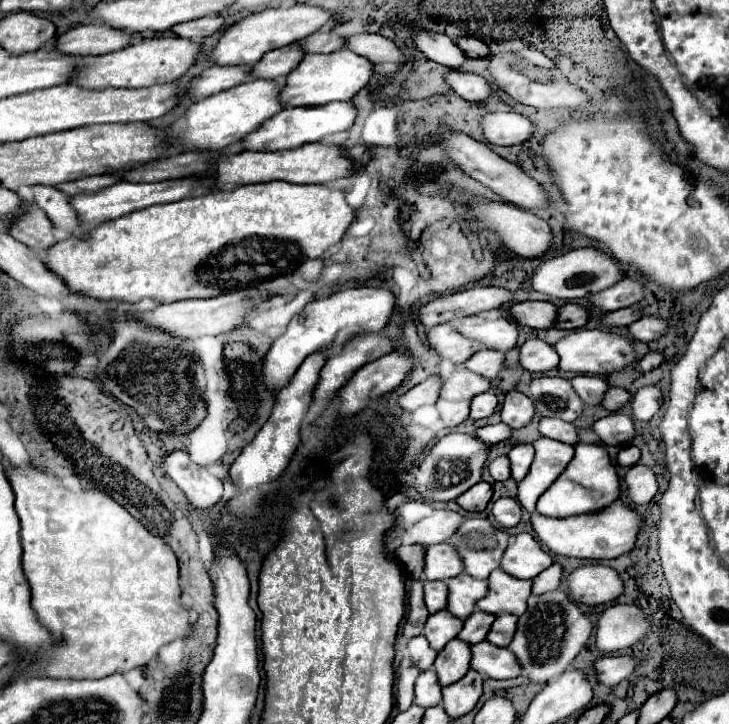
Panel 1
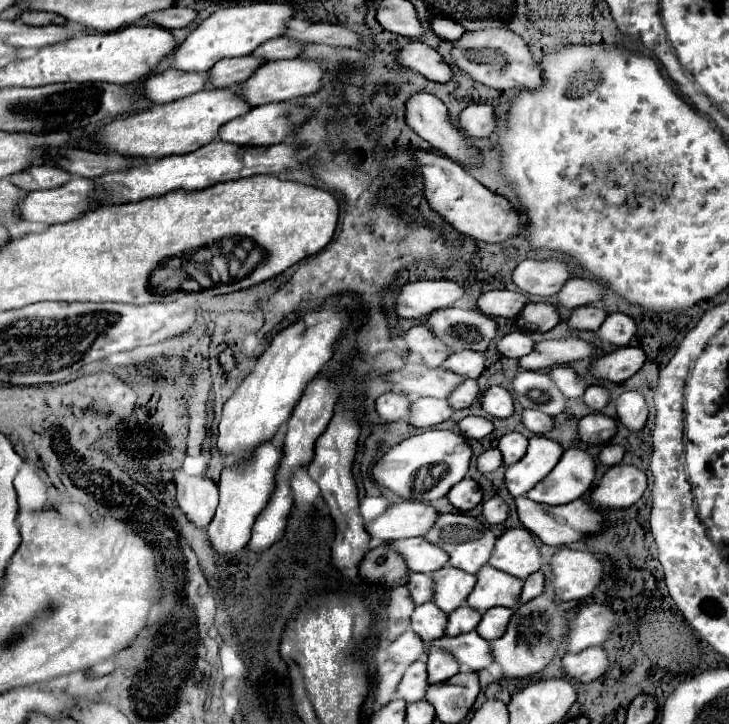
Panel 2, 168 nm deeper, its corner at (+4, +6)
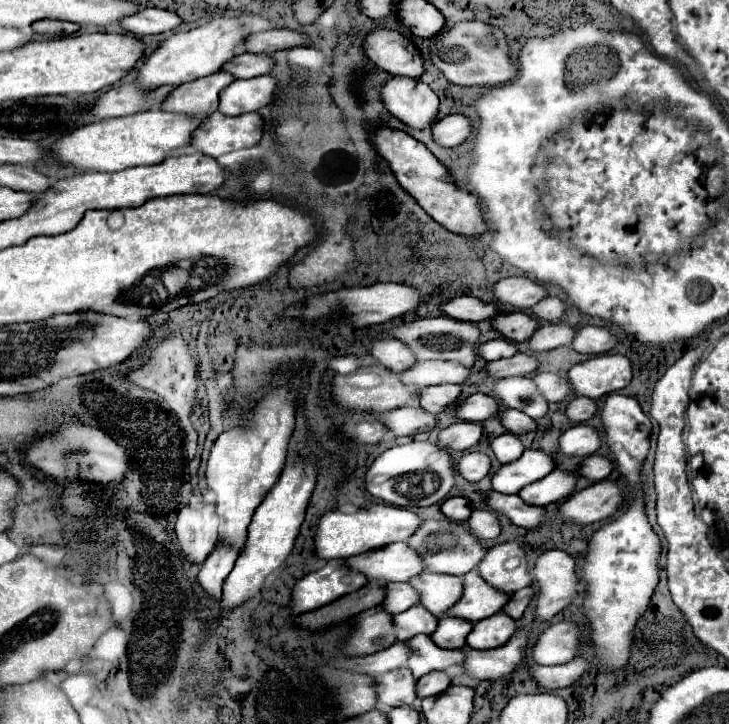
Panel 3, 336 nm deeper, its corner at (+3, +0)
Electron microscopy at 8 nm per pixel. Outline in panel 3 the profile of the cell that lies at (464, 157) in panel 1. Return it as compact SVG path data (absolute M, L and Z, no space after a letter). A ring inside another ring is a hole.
M394 76L382 86L382 100L390 114L414 130L430 128L438 116L438 96L422 80Z

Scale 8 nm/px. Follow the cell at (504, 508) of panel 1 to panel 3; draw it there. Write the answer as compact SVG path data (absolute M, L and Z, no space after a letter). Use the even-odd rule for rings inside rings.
M474 510L472 516L468 518L470 530L474 536L478 536L480 540L492 540L500 534L500 524L494 516L494 512L490 510Z

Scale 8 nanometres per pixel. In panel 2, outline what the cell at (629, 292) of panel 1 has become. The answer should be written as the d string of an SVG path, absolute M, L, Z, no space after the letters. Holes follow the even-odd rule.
M571 278L563 284L563 290L557 294L559 306L567 308L579 308L585 304L591 304L601 298L603 286L597 280L583 280L583 278Z

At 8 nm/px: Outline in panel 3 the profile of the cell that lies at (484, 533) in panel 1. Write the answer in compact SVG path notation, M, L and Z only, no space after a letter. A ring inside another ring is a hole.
M454 520L424 522L416 530L416 534L408 540L408 544L422 556L422 560L426 564L426 570L438 572L438 574L456 574L456 576L464 576L470 570L476 570L480 560L488 552L480 544L480 540L474 534L470 534L470 530L466 530L460 522L454 522Z

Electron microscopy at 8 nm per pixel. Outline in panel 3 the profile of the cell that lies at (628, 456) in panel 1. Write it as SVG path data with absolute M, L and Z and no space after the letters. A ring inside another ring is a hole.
M592 454L588 456L584 462L582 462L582 468L580 468L580 474L586 476L588 480L592 482L598 482L598 480L604 480L610 476L610 472L614 470L612 462L600 454Z

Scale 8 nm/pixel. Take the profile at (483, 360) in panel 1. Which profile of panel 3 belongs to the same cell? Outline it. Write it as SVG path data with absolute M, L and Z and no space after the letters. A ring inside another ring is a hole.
M428 360L418 362L408 372L402 372L400 378L406 384L418 386L434 386L434 384L464 384L472 374L470 368L458 362L442 362L442 360Z

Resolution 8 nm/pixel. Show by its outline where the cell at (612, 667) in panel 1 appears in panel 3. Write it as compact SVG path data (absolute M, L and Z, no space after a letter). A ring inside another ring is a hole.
M578 656L566 664L560 664L560 666L538 666L538 664L534 664L530 668L530 674L540 686L544 686L548 690L556 690L556 688L566 688L566 686L576 684L588 670L590 670L588 660Z

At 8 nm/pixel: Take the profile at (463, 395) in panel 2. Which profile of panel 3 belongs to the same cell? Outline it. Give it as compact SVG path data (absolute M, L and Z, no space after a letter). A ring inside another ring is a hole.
M440 384L440 386L428 386L420 396L420 408L438 414L450 406L454 406L460 400L462 386L460 384Z

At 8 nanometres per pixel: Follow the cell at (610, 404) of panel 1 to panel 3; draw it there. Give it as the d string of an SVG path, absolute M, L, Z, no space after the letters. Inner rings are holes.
M586 396L574 398L568 404L568 408L566 408L568 418L574 420L574 422L586 422L586 420L590 420L594 416L594 412L596 412L596 402L590 400L590 398L586 398Z

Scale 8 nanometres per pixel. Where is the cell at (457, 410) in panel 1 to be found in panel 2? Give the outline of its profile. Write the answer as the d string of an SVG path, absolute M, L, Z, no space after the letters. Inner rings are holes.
M419 398L411 404L411 414L407 422L413 428L433 428L445 422L451 414L453 414L453 408L447 404L447 400ZM429 422L437 422L437 424L429 424Z

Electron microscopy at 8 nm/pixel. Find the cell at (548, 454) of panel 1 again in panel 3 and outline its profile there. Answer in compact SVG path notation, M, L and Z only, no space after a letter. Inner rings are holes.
M526 450L512 464L504 464L492 476L492 488L500 494L518 494L526 484L538 482L556 468L552 456L542 450Z

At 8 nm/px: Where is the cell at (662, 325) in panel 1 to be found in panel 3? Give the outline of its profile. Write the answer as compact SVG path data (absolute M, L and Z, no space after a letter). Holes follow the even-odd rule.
M586 326L578 330L572 348L582 354L604 354L618 344L618 338L604 326Z

